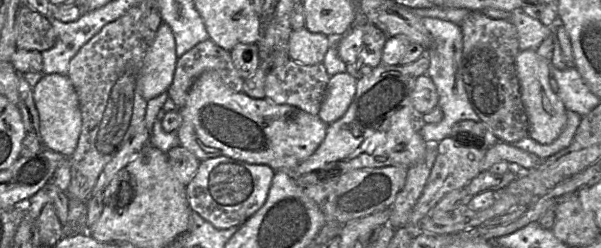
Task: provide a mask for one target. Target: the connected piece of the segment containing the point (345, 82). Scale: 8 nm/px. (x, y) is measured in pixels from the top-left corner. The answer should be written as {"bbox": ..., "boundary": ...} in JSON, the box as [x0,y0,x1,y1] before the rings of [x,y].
{"bbox":[318,73,357,125],"boundary":[[[336,73],[328,82],[318,116],[327,125],[340,119],[349,108],[357,89],[357,79],[349,73]]]}

